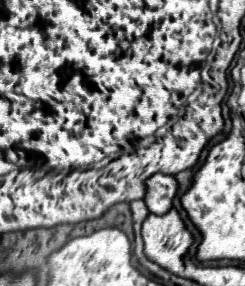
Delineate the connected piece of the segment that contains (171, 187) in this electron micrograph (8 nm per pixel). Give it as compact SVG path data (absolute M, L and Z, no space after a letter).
M154 174L148 178L148 190L144 202L152 214L164 214L172 210L176 192L178 192L178 182L174 176Z

